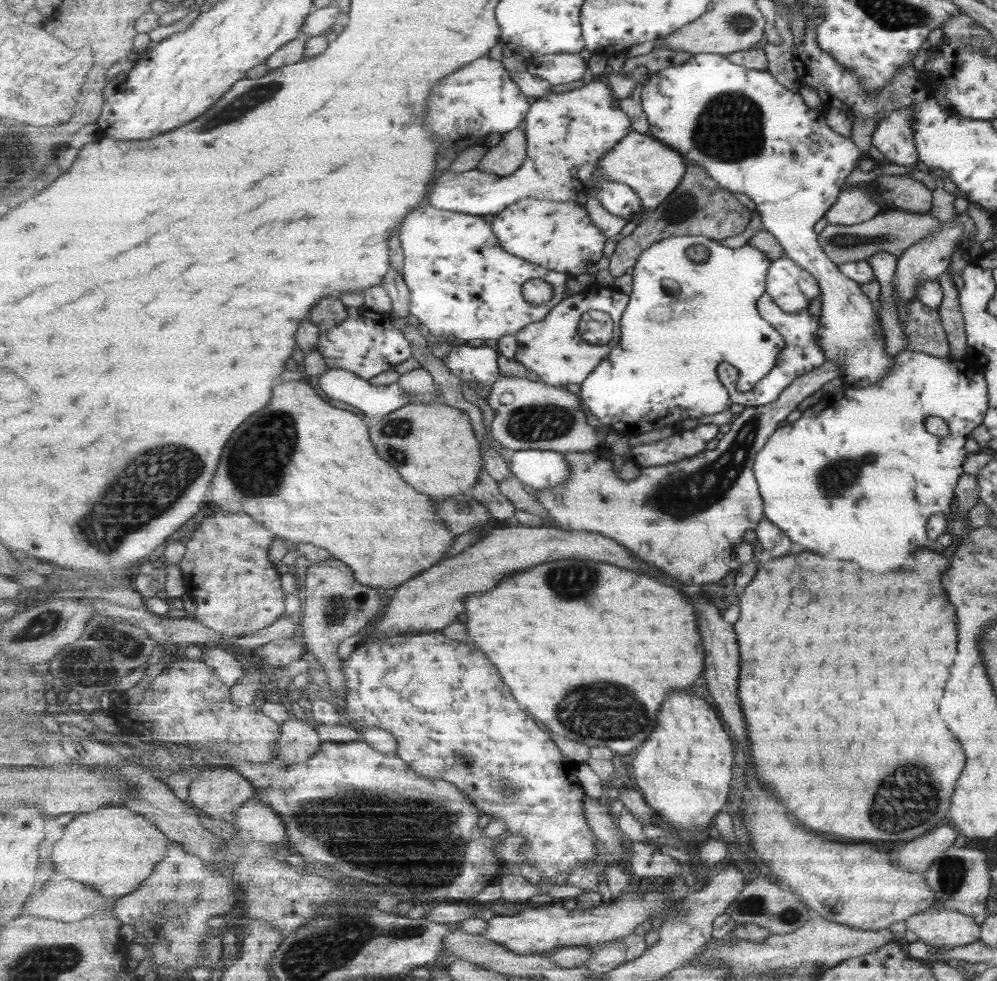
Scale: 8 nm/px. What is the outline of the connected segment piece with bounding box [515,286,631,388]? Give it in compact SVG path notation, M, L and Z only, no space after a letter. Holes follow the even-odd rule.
M611 286L601 287L599 290L589 290L589 292L583 290L582 292L563 299L556 307L552 308L552 311L549 312L543 320L528 324L528 326L523 327L515 335L517 338L517 353L515 354L515 359L517 362L521 362L527 370L539 375L539 381L543 381L545 384L565 388L568 384L583 384L583 382L588 379L588 376L601 365L603 359L608 358L608 356L612 354L612 350L621 342L622 316L630 300L630 295L624 294L617 288ZM593 309L599 309L610 314L614 320L614 337L609 344L604 344L603 346L591 344L587 342L578 331L582 316Z

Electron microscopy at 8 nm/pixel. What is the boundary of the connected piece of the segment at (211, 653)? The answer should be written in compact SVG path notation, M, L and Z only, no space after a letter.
M223 645L202 647L201 660L213 667L226 685L234 685L246 673L246 670L241 667L242 662L237 660L231 652L227 652Z

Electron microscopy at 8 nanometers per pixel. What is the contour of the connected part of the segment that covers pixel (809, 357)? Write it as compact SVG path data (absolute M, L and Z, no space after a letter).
M765 292L756 300L756 309L757 312L760 313L760 316L780 333L781 338L784 340L784 347L776 356L776 363L772 371L765 375L763 379L757 381L750 391L739 392L739 390L737 390L737 380L733 380L733 376L731 376L731 372L733 372L733 366L731 366L731 364L725 364L725 366L719 368L719 376L721 376L721 380L725 380L725 386L728 388L729 394L733 396L733 402L746 407L760 407L773 403L774 400L780 396L780 392L785 387L788 387L789 383L795 377L813 371L813 369L817 369L817 367L821 367L821 364L826 361L823 351L818 347L816 338L814 338L818 327L818 317L809 315L807 308L798 310L793 314L787 314L783 312L772 300L772 297Z

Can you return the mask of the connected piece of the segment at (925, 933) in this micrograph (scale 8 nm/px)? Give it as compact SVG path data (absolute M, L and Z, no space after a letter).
M935 905L903 922L917 940L932 947L963 946L977 941L980 935L980 925L975 924L970 916Z

